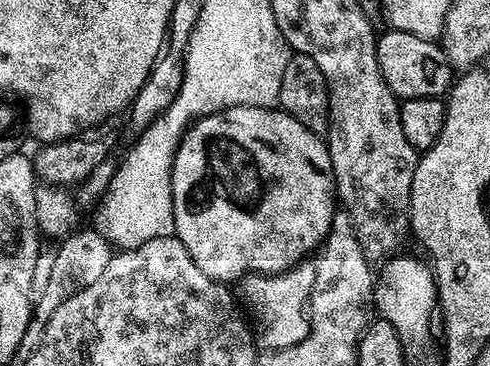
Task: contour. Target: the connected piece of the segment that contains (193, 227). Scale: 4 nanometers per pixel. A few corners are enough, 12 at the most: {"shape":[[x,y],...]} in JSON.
{"shape":[[232,107],[187,129],[174,232],[213,281],[330,234],[327,142]]}

